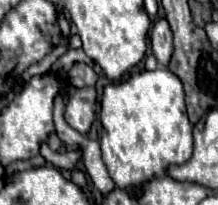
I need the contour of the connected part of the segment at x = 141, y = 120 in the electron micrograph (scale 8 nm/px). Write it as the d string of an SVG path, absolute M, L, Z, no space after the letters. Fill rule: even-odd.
M158 68L154 72L134 72L126 80L116 84L108 84L102 92L102 108L100 108L100 124L102 124L102 162L116 182L118 188L138 188L154 178L160 178L168 172L170 166L180 166L192 156L192 124L186 114L184 90L182 82L168 70Z

